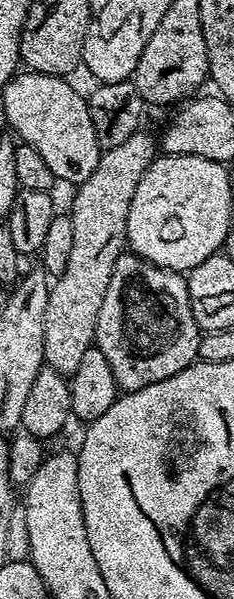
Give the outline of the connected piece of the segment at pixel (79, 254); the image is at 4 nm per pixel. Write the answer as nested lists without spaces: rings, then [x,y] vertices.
[[[139,129],[120,145],[104,148],[91,177],[76,188],[77,196],[73,199],[73,211],[69,215],[71,257],[67,257],[67,269],[56,276],[49,288],[43,321],[44,366],[61,376],[72,377],[75,369],[79,369],[83,353],[94,346],[99,305],[103,305],[113,263],[123,254],[127,209],[135,193],[135,185],[139,185],[139,177],[154,158],[154,136],[152,139],[145,129]]]

